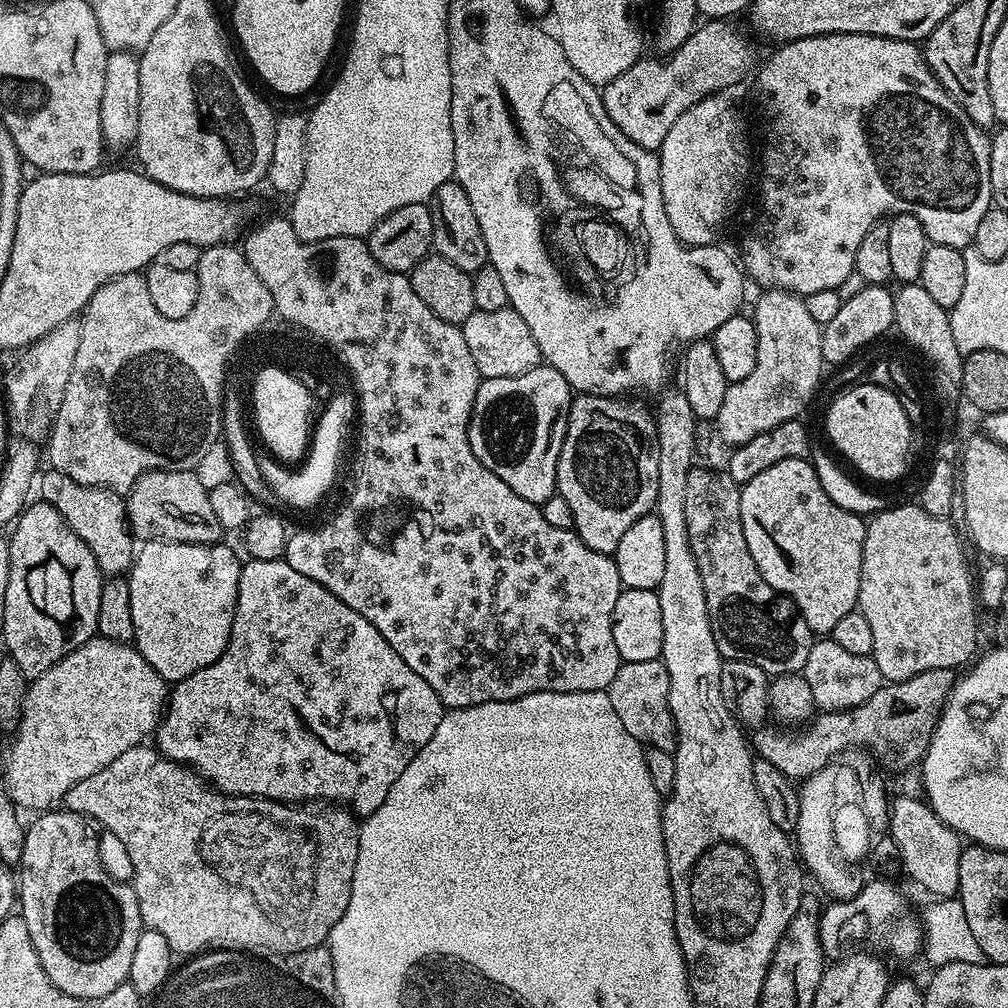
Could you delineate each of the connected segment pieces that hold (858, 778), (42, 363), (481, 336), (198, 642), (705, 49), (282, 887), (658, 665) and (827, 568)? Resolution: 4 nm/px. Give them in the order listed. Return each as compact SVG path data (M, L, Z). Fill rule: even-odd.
M858 750L830 762L801 785L794 840L811 879L813 876L830 898L849 899L853 895L850 887L840 886L844 866L855 860L862 844L869 845L888 829L890 802L879 773L873 757Z
M73 318L71 320L67 320L66 322L62 322L58 326L54 326L54 330L50 330L46 335L44 335L40 341L34 344L28 345L27 348L23 349L19 353L20 356L16 360L16 365L13 366L12 369L8 372L8 424L12 427L12 432L24 442L32 442L37 438L36 434L40 435L40 438L47 437L51 426L52 419L56 416L56 411L60 409L60 403L62 402L62 394L66 394L66 382L70 382L70 370L74 370L74 354L78 354L78 338L80 337L80 325L81 321L79 319Z
M511 306L489 312L474 311L462 327L466 346L470 346L470 354L474 354L474 366L478 366L483 379L526 374L541 363L538 342L534 342L530 326L522 322L522 318Z
M149 540L141 543L135 553L134 563L126 576L130 586L130 615L134 617L134 647L166 682L198 674L198 670L213 664L226 650L242 567L242 560L226 544L169 544L163 540Z
M728 18L705 19L690 38L686 38L684 45L665 60L668 61L663 64L660 60L641 58L630 70L618 74L614 82L602 88L604 109L610 122L614 122L630 142L649 150L662 146L666 134L670 134L670 126L678 122L686 109L708 96L723 93L723 88L734 87L758 64L755 46L744 37L736 22Z
M147 743L126 750L126 754L118 754L118 758L110 762L110 766L102 766L102 770L98 770L98 774L90 774L90 778L82 778L82 782L75 784L64 795L62 804L69 812L81 812L94 818L101 829L108 831L109 828L120 839L120 844L128 855L128 864L132 867L133 876L130 877L130 883L140 903L140 919L143 927L152 924L160 928L176 948L192 951L201 945L219 942L237 945L261 944L268 948L304 949L308 948L308 944L316 944L316 940L320 940L320 936L324 936L328 928L334 928L338 918L346 914L354 882L354 862L358 862L361 821L343 806L331 802L323 806L309 806L304 802L295 804L279 800L263 800L261 796L227 796L226 793L213 788L199 772L185 765L175 764L173 760L167 760L159 750Z
M663 659L650 662L621 663L614 682L607 688L610 706L618 713L622 726L638 743L658 750L672 752L676 747L676 723L668 705L670 678Z
M807 459L787 460L786 462L777 462L775 466L770 466L770 470L762 470L758 478L750 478L740 489L740 521L742 522L742 534L746 534L746 546L750 550L750 558L758 566L762 578L769 584L777 594L789 596L796 607L800 609L800 616L806 618L813 634L830 634L834 630L834 625L845 616L850 614L857 607L856 599L860 589L860 575L862 574L862 546L864 545L864 530L866 520L863 515L856 515L849 510L842 510L841 506L833 501L822 490L822 485L818 482L818 476L815 474L815 466Z

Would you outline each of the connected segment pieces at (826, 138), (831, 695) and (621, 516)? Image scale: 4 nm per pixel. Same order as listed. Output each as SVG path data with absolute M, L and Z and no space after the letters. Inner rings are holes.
M826 34L790 40L781 43L777 48L780 49L765 64L763 61L755 73L756 88L760 91L761 102L772 104L768 108L768 116L772 121L768 124L768 137L765 138L764 149L760 152L760 164L764 167L764 177L760 180L760 204L764 207L764 217L757 222L756 228L750 229L740 240L738 260L743 271L751 279L753 276L758 283L764 284L760 286L765 289L783 288L786 292L795 292L804 298L809 298L808 296L814 295L815 292L835 293L855 269L858 245L861 244L862 238L866 238L868 231L885 219L884 208L888 208L888 204L884 204L884 196L880 196L880 188L872 188L872 180L880 180L880 176L876 176L876 164L884 164L884 156L880 156L876 148L868 148L868 140L876 140L876 132L896 132L896 128L904 132L904 128L908 128L908 120L920 120L920 116L924 116L924 140L920 140L920 144L924 144L924 184L904 184L904 200L908 200L908 212L914 213L918 222L922 222L922 230L928 231L929 237L934 238L935 243L967 245L976 229L976 220L982 218L985 208L993 207L990 186L992 141L989 133L979 128L968 117L964 107L938 82L938 78L924 60L921 45L911 40L895 40L870 34ZM928 132L936 132L936 140L932 140Z
M820 638L812 643L802 675L810 682L814 702L821 713L849 711L862 706L886 684L882 670L878 670L878 662L874 662L872 656L850 654L850 650L838 646L831 638Z
M583 394L573 395L570 414L568 415L568 425L566 434L562 442L562 450L558 454L558 466L556 467L556 491L559 496L566 498L566 503L570 506L570 514L574 514L572 528L576 536L590 550L598 550L609 554L615 553L618 542L638 518L649 515L656 507L658 498L658 446L656 445L656 421L651 411L647 412L640 404L635 404L635 399L621 398L618 396L585 396Z

